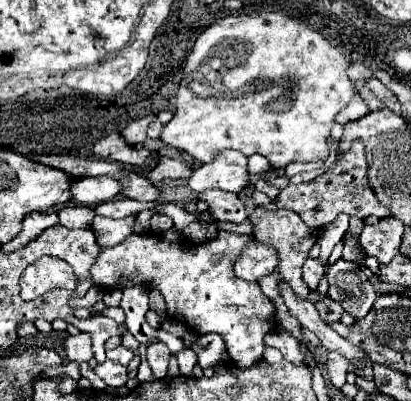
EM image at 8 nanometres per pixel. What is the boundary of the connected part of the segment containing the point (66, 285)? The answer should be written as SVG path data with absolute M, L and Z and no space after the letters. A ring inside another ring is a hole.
M42 256L34 264L30 264L20 276L22 300L30 302L54 288L64 288L64 290L76 288L76 276L74 276L70 264L60 258Z

